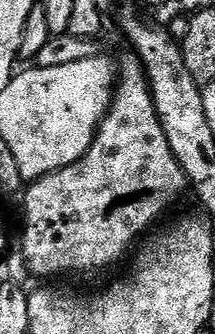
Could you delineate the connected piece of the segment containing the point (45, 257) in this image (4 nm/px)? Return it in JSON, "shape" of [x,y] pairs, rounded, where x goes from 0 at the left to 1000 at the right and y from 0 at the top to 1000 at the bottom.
{"shape":[[[595,165],[572,186],[549,186],[516,323],[479,347],[479,365],[465,368],[460,386],[442,398],[414,452],[395,452],[395,464],[377,464],[377,476],[358,476],[358,488],[209,524],[191,539],[140,545],[121,557],[98,590],[107,599],[107,781],[126,790],[130,811],[163,829],[312,829],[326,817],[442,817],[456,805],[498,805],[512,793],[544,790],[591,754],[600,754],[595,760],[614,754],[609,731],[847,584],[851,566],[860,578],[870,563],[870,530],[842,512],[842,500],[805,464],[805,440],[786,440],[786,428],[767,416],[767,392],[749,392],[749,356],[730,356],[730,332],[702,293],[702,251],[684,243],[665,195],[642,171]]]}

